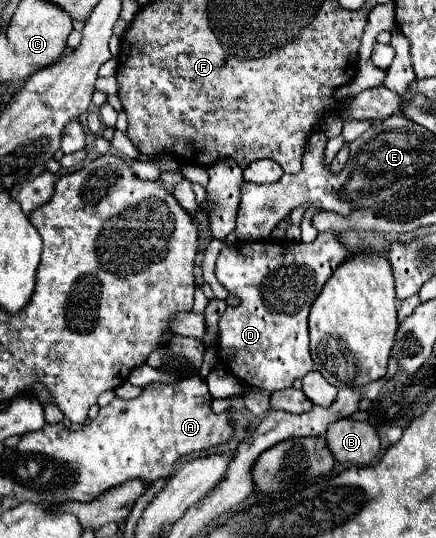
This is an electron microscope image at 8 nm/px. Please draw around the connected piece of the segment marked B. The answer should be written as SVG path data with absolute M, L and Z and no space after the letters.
M341 419L327 429L327 447L339 463L369 465L379 451L377 431L363 421Z

